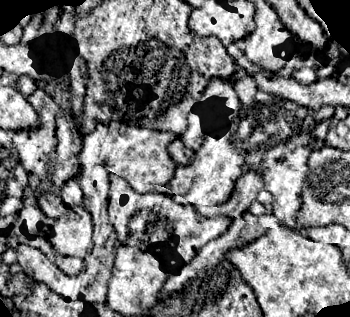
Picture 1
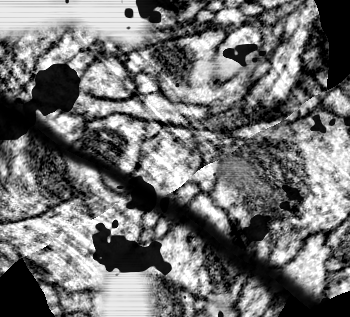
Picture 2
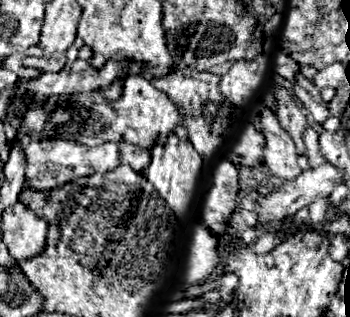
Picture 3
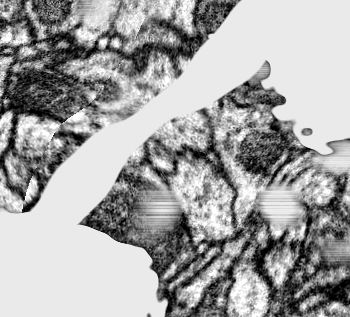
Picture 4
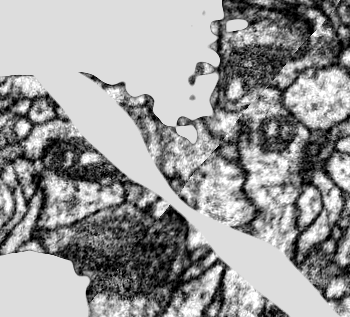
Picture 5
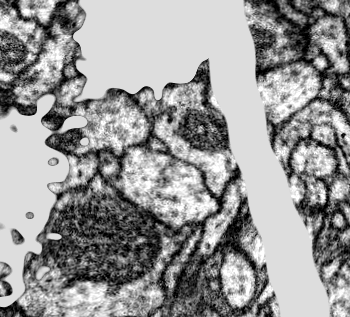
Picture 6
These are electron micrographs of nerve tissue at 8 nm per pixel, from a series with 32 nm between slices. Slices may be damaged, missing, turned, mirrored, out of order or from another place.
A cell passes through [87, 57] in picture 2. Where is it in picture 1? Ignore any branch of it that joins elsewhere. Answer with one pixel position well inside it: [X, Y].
[70, 266]

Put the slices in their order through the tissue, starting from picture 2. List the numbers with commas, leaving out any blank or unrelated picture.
2, 1, 6, 4, 3, 5

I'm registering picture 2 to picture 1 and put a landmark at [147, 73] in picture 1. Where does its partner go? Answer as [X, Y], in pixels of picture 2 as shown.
[277, 178]

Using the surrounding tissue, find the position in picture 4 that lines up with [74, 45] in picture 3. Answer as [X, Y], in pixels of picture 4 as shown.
[108, 34]

